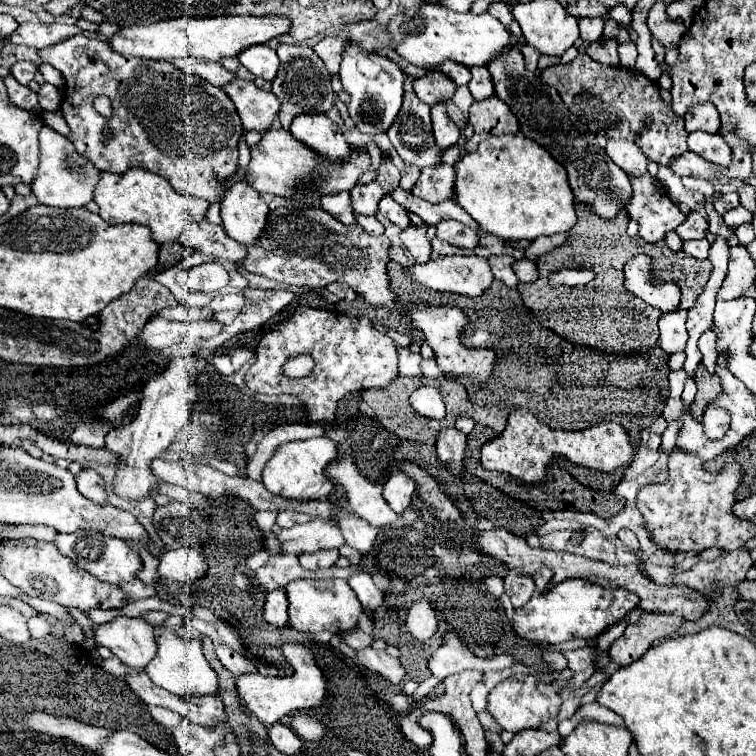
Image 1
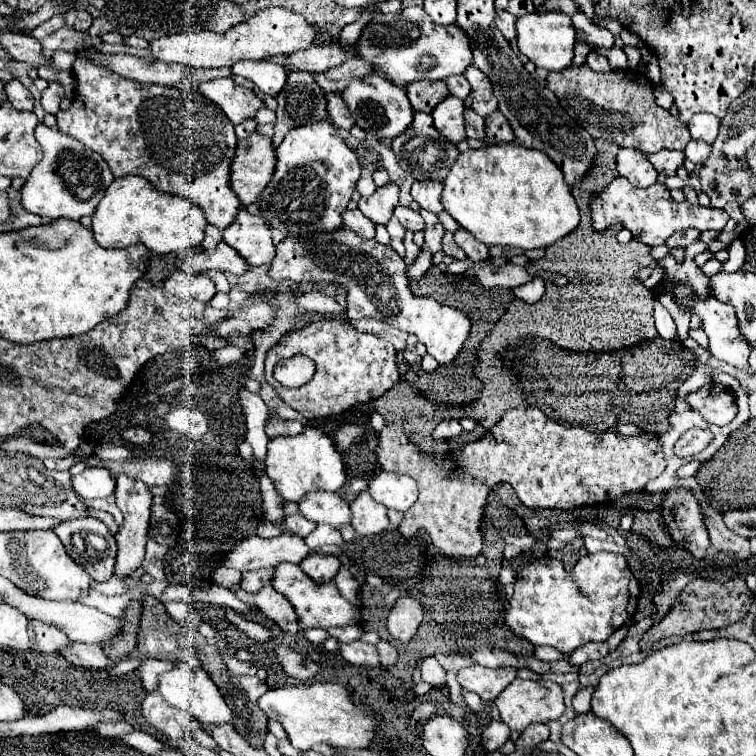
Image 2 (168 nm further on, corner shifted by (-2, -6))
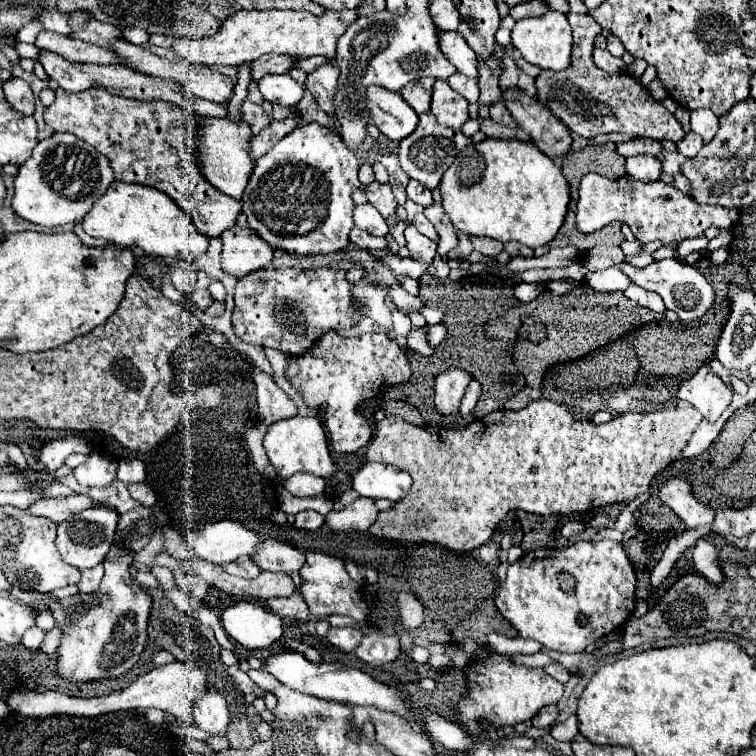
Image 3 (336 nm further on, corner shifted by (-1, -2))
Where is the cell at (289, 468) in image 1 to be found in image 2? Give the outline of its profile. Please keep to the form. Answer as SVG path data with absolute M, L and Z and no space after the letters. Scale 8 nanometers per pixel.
M305 428L299 436L273 438L267 446L265 472L273 480L277 494L281 494L285 502L301 502L311 490L337 492L345 482L341 454L337 452L333 440L325 436L319 428Z

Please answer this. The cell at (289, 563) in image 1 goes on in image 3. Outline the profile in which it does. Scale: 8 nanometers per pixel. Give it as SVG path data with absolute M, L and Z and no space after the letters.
M240 558L238 562L228 562L222 566L228 574L240 576L240 578L256 578L260 574L260 568L250 560L250 558Z

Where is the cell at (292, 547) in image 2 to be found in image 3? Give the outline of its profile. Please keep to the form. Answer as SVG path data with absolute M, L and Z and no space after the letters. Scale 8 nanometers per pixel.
M222 520L190 532L184 536L184 542L198 558L214 564L226 564L238 560L238 556L252 556L258 546L258 534L238 522Z

